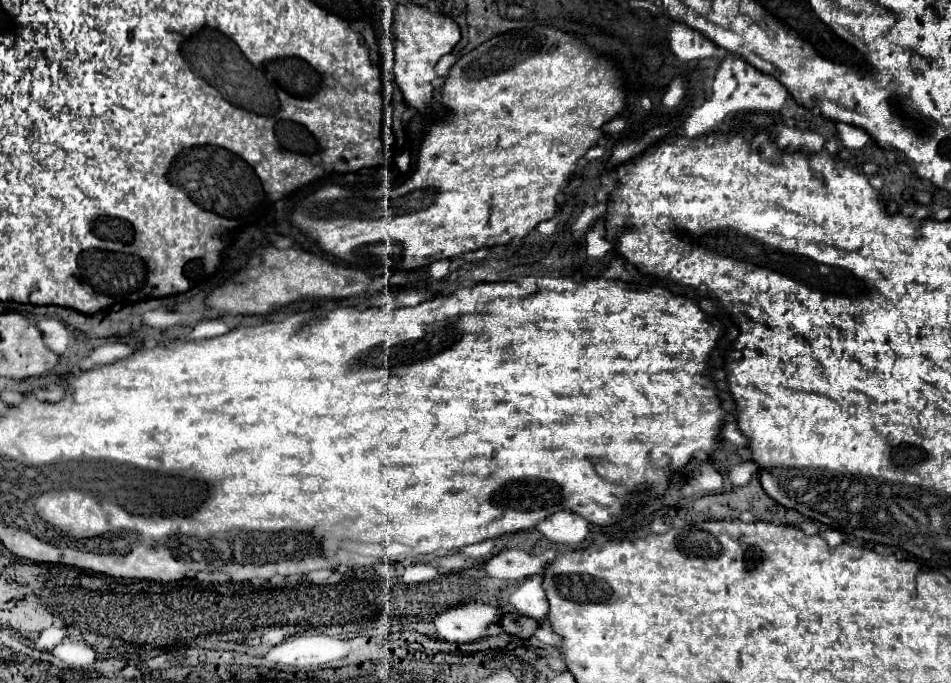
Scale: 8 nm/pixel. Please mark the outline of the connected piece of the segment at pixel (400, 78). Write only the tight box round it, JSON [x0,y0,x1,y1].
[392,3,460,113]

